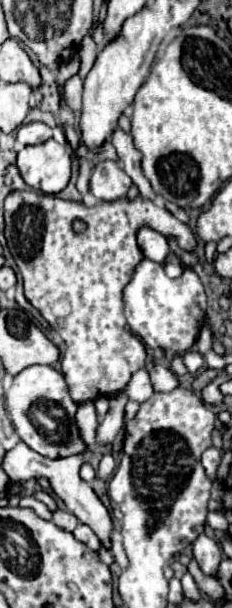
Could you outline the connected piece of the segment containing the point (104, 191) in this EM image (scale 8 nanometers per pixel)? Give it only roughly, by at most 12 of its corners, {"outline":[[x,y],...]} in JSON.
{"outline":[[100,161],[90,179],[98,201],[126,197],[132,179],[116,161]]}

